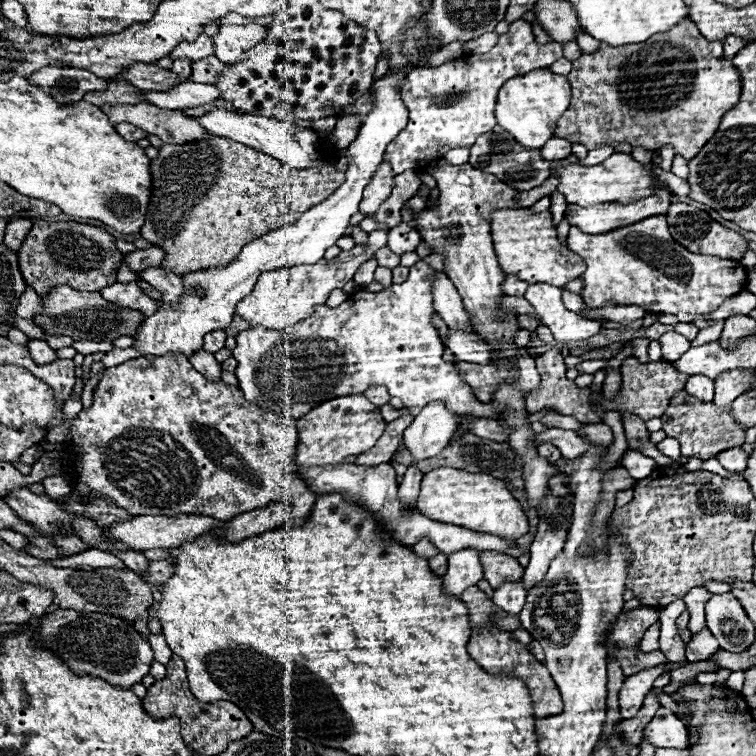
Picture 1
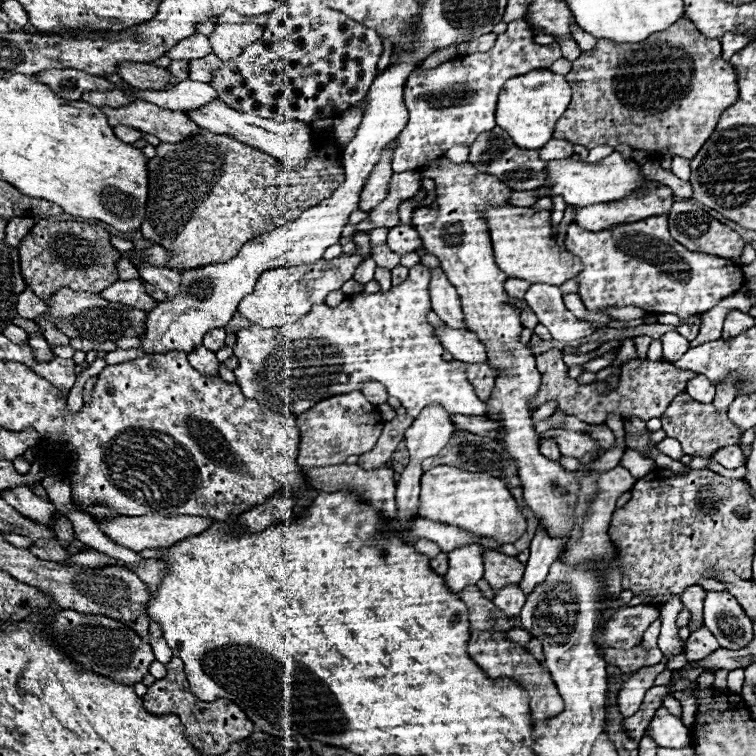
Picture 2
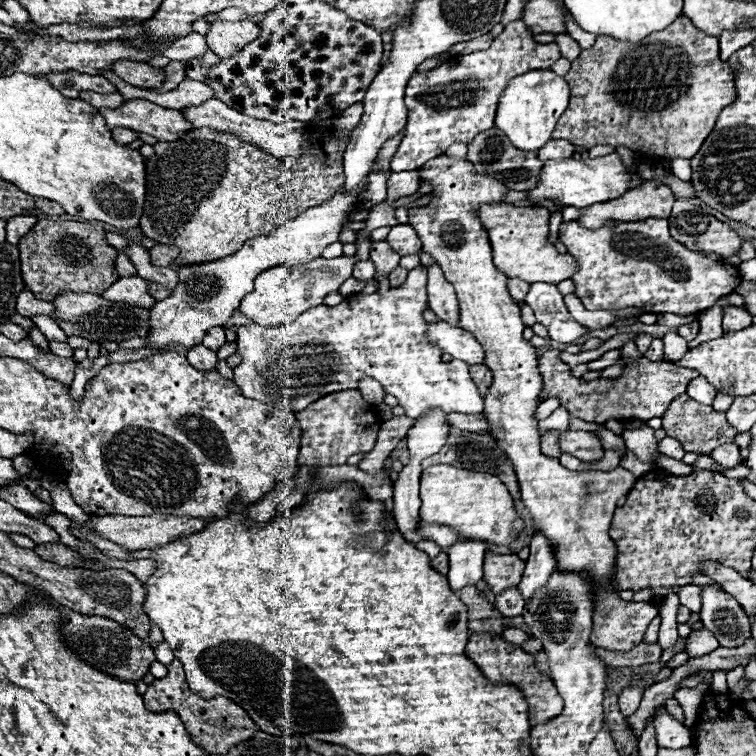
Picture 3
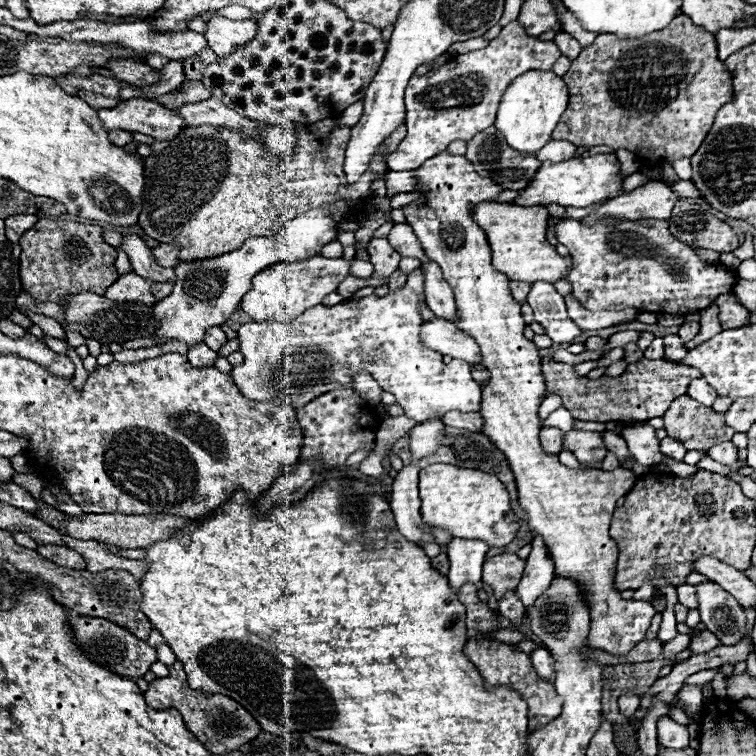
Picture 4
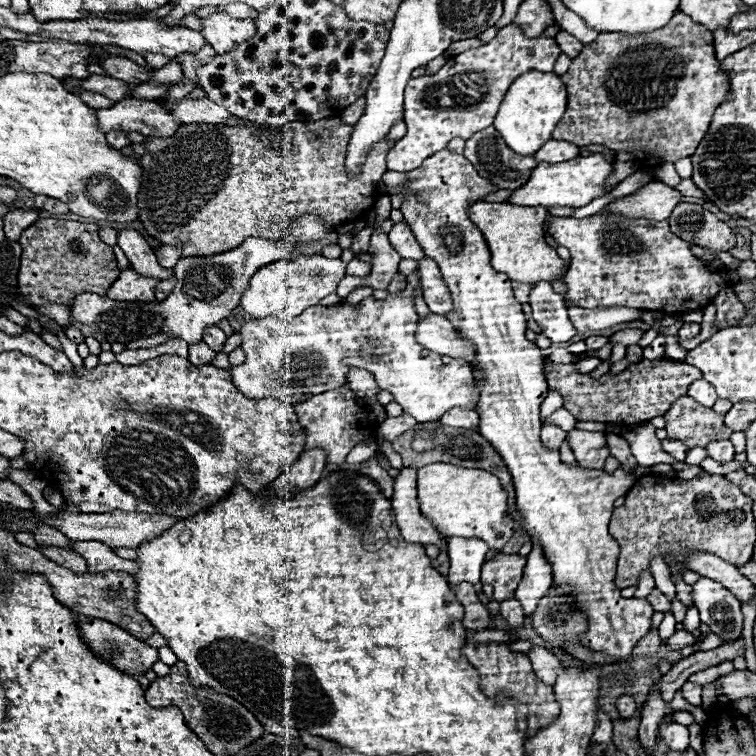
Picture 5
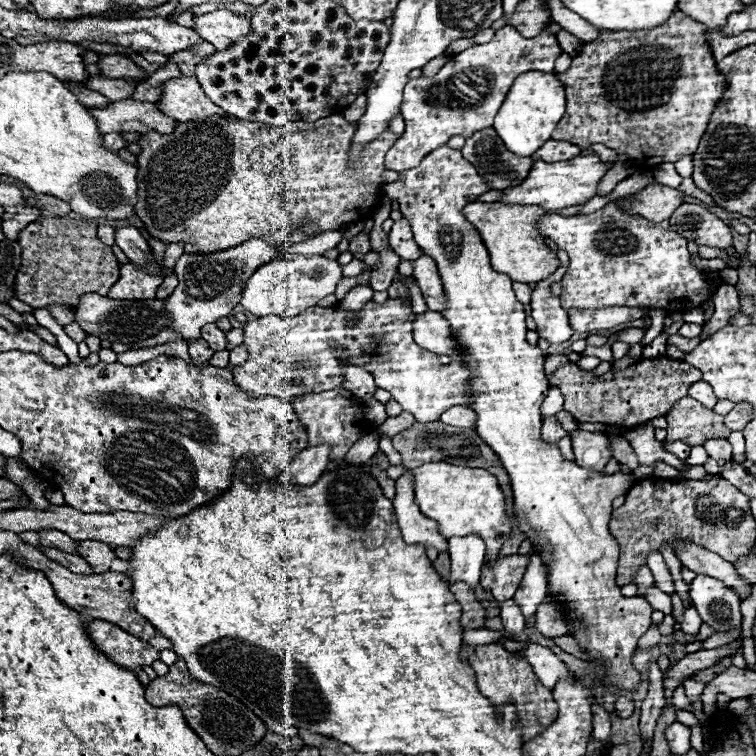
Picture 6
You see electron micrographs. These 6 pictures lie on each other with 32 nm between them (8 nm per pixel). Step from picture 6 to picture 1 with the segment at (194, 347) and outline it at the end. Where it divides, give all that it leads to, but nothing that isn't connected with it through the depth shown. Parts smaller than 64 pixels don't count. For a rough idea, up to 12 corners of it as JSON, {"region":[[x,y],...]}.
{"region":[[198,350],[192,364],[208,380],[220,378],[220,364],[212,352]]}

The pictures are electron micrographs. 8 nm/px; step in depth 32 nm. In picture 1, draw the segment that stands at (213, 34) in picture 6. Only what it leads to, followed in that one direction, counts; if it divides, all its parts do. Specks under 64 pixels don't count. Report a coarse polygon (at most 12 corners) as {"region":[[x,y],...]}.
{"region":[[222,24],[212,36],[214,54],[236,62],[264,40],[260,24]]}

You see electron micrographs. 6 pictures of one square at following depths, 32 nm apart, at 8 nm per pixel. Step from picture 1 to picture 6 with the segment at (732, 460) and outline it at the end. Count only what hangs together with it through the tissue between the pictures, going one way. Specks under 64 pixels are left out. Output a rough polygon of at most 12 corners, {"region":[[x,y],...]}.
{"region":[[706,440],[704,448],[714,460],[730,460],[728,440]]}

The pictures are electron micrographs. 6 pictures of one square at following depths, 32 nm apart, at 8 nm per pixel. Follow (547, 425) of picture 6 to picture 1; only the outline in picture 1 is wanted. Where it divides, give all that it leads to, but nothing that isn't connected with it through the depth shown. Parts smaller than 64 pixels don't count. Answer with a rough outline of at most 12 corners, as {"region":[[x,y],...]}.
{"region":[[550,442],[538,446],[538,454],[550,462],[562,458],[560,450]]}

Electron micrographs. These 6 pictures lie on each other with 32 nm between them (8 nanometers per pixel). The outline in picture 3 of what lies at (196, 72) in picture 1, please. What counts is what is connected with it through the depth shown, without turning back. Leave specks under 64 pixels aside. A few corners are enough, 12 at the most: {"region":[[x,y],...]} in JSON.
{"region":[[212,50],[186,62],[186,78],[204,82],[220,58]]}

